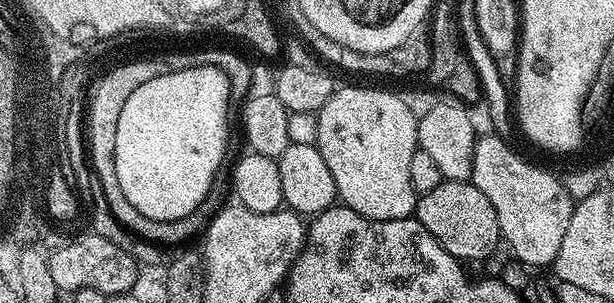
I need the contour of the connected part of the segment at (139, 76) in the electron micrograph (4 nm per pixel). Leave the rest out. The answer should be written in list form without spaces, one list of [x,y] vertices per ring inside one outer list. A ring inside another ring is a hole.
[[[136,61],[128,64],[128,69],[111,73],[111,77],[107,77],[107,81],[103,81],[103,85],[99,85],[99,93],[95,93],[95,101],[91,101],[92,136],[89,138],[87,149],[89,169],[94,180],[101,183],[101,191],[109,203],[111,215],[119,220],[119,224],[124,225],[132,235],[135,234],[135,225],[151,225],[153,221],[143,221],[143,217],[139,217],[139,213],[135,213],[135,209],[131,209],[131,205],[127,205],[127,201],[123,201],[121,183],[115,181],[115,165],[111,165],[111,149],[115,149],[115,121],[121,119],[125,99],[132,97],[133,91],[137,91],[137,87],[149,83],[149,79],[153,76],[153,69],[151,68],[153,67],[150,62],[139,63]]]

